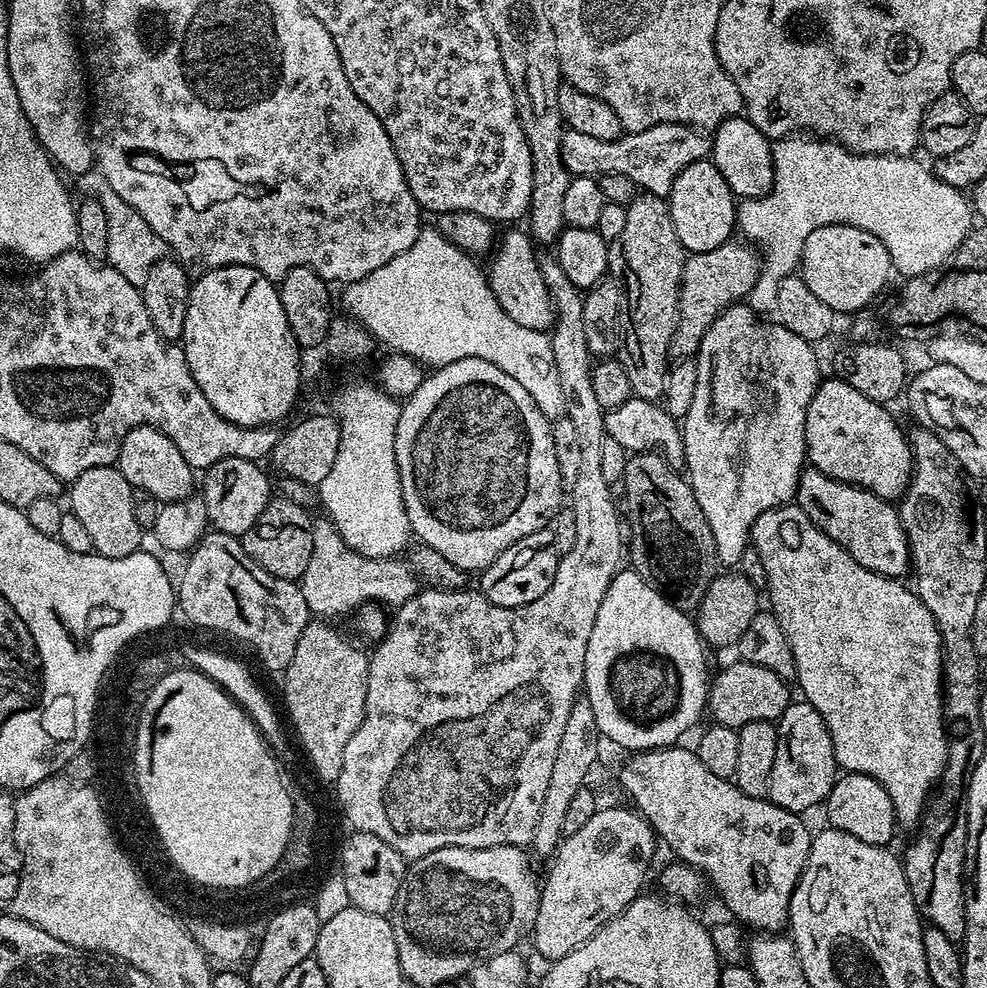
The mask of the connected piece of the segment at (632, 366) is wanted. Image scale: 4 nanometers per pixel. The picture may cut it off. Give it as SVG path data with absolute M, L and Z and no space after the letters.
M637 194L626 206L626 227L622 234L618 234L618 238L611 240L608 245L608 271L612 274L624 272L622 287L626 293L626 331L622 337L622 355L619 362L626 370L626 378L630 378L632 395L640 396L643 400L659 401L664 394L664 383L668 380L670 367L668 351L676 329L685 259L686 253L674 230L667 199L651 194Z

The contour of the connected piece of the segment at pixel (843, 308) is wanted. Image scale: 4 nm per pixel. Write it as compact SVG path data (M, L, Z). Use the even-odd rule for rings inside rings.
M849 224L818 226L818 230L814 230L814 234L810 234L810 238L806 238L802 246L798 269L798 275L804 279L806 286L810 286L812 293L822 302L826 302L826 306L830 306L837 314L856 314L867 309L868 303L887 286L888 275L893 275L893 272L892 259L886 246L882 246L882 242L874 238L874 234L866 234L866 230L858 230L858 226Z

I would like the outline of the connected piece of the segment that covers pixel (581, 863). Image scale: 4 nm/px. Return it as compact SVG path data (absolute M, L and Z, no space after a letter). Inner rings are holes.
M597 807L594 818L590 818L590 822L586 822L586 826L581 826L579 830L567 833L556 855L551 857L552 869L545 880L543 877L538 918L530 933L530 941L536 947L537 954L545 956L545 961L566 958L566 954L585 944L607 920L614 919L641 895L643 888L640 887L648 876L658 837L638 811L628 808Z

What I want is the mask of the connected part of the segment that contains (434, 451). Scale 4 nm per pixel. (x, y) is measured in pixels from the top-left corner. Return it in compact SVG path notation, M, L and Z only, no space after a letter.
M462 358L458 362L450 362L442 365L441 368L429 371L424 377L422 386L414 390L403 401L396 427L396 437L394 438L394 450L396 451L396 461L400 471L400 481L402 482L402 498L406 506L408 515L408 526L413 537L421 545L433 548L442 558L446 558L454 566L460 568L465 574L479 573L498 558L514 542L526 538L535 532L543 532L555 521L556 513L561 511L563 502L566 500L566 485L560 467L558 466L558 454L554 446L552 437L552 426L549 417L544 416L538 410L534 398L510 374L502 374L498 366L486 362L482 358Z

